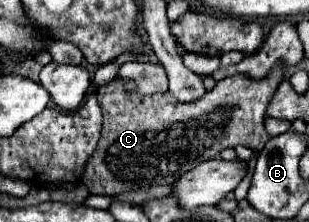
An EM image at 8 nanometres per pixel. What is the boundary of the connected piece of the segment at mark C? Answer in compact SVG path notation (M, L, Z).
M275 64L261 80L243 74L223 78L213 90L191 104L177 102L171 92L135 100L135 96L123 94L123 84L119 84L117 78L111 80L97 90L99 106L103 110L103 130L97 148L87 162L83 184L91 194L119 196L127 190L171 184L201 162L219 158L223 148L243 144L251 150L261 150L269 140L269 134L263 128L265 110L277 86L285 80L285 70L285 64Z

